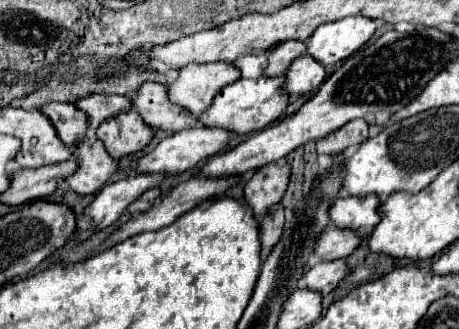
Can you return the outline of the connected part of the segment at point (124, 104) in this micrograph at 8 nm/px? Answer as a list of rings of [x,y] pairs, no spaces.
[[[93,93],[87,95],[83,99],[79,99],[75,103],[75,107],[83,113],[87,113],[87,123],[89,129],[87,133],[91,133],[91,137],[95,135],[95,129],[99,127],[101,121],[121,113],[121,111],[129,111],[131,109],[131,101],[129,97],[123,95],[101,95],[101,93]]]

